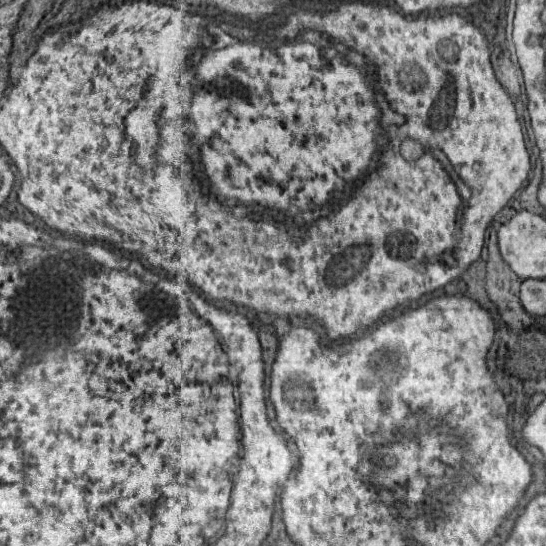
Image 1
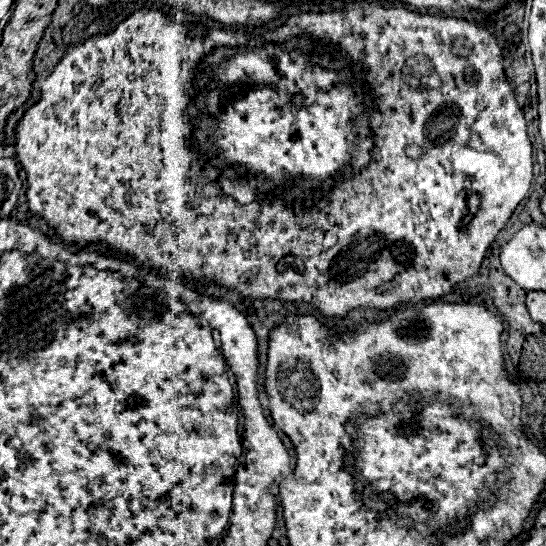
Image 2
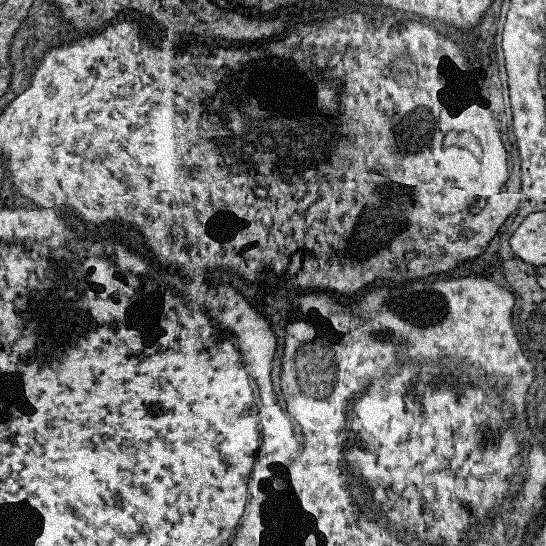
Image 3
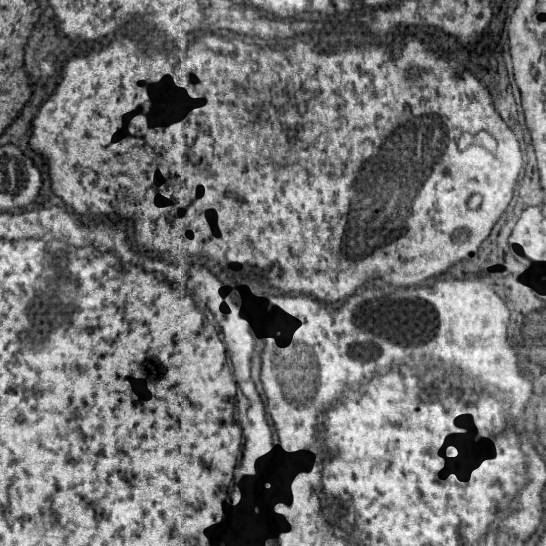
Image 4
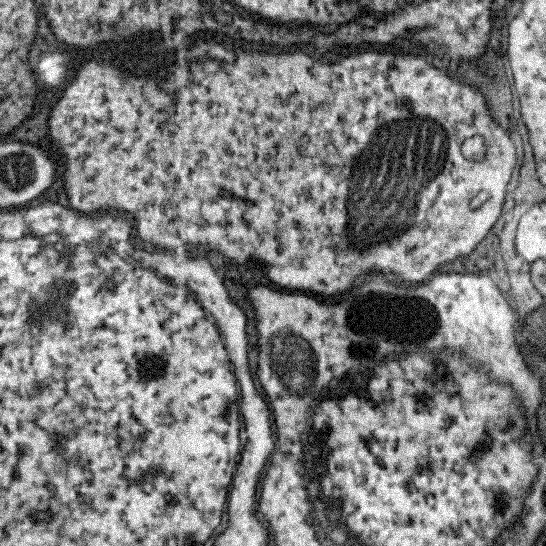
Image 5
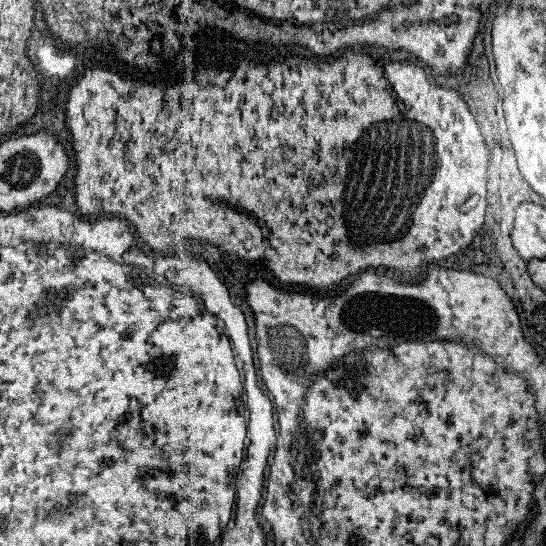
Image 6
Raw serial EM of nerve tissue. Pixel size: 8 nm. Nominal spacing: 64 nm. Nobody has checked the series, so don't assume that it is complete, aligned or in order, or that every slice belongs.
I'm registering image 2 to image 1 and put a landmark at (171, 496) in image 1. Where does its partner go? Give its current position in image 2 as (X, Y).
(173, 495)

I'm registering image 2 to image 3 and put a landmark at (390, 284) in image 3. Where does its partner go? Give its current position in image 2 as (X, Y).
(379, 302)

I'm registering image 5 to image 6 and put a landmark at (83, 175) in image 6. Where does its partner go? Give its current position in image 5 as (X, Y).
(83, 171)

